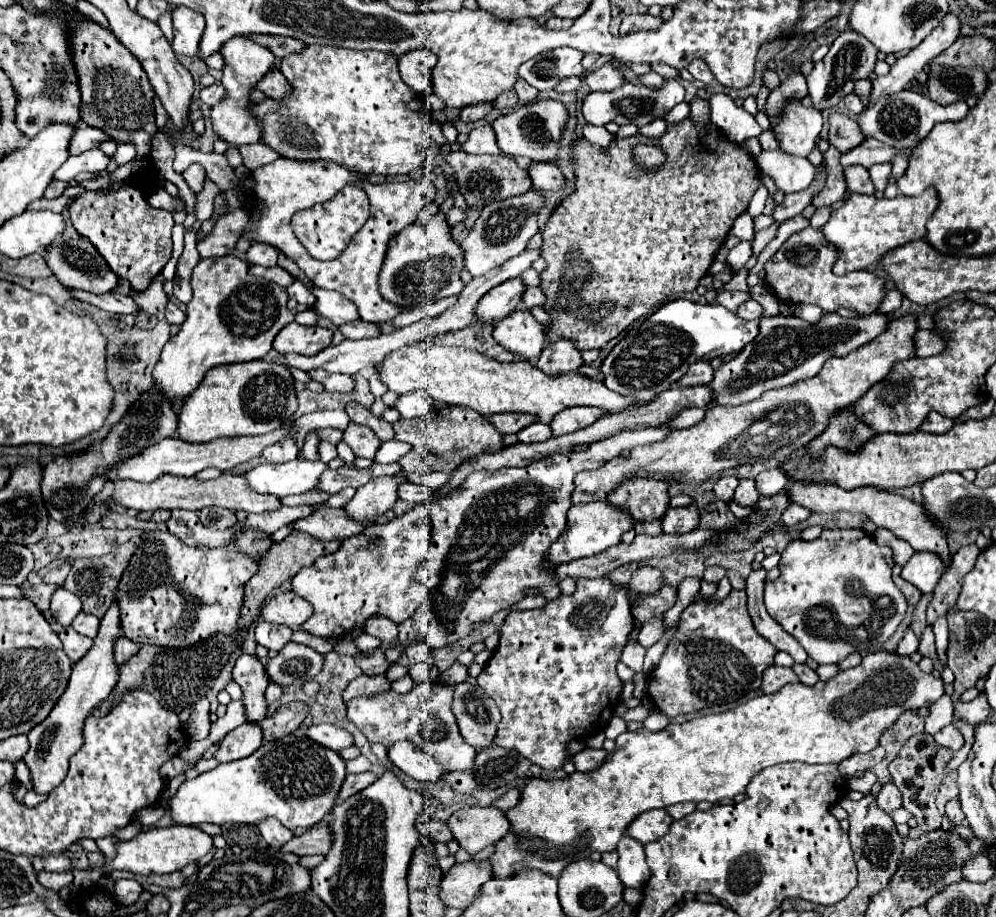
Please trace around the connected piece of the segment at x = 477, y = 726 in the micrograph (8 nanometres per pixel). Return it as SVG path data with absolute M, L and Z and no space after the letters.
M458 683L454 687L452 713L466 743L474 745L478 751L492 745L500 711L484 689L470 683Z

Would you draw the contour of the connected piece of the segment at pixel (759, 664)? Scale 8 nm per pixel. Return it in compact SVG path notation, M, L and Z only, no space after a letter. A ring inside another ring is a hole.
M732 589L728 597L712 603L692 601L682 611L678 631L648 679L648 697L668 717L738 701L760 687L762 671L774 665L776 651L754 629L744 591Z

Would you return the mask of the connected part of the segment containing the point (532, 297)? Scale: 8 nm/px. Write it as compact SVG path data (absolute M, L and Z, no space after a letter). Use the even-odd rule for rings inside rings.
M526 285L524 295L522 295L522 305L524 305L524 307L528 307L528 309L530 309L530 307L536 307L536 305L540 307L540 305L544 303L544 299L546 299L546 297L544 297L544 293L540 291L540 287L528 287L528 285Z

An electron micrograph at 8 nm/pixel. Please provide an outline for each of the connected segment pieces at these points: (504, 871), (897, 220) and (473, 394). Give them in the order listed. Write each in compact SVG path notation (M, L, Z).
M868 653L854 669L838 673L830 681L818 681L814 687L802 683L784 685L774 695L756 697L736 709L696 717L686 723L670 723L666 729L650 733L648 729L626 731L616 739L616 749L606 757L598 769L580 773L574 771L568 779L544 781L528 779L520 791L520 801L504 811L510 821L510 833L494 843L494 853L488 857L492 865L492 877L504 879L520 869L540 869L552 877L576 859L586 859L588 853L614 851L628 825L644 811L664 809L684 801L710 801L734 799L746 791L746 785L756 773L770 765L784 761L804 763L838 763L854 753L866 753L878 745L880 733L894 725L900 713L928 707L944 695L942 679L922 673L910 657L898 657L896 653Z
M930 187L918 197L906 197L898 195L894 199L886 197L874 197L874 195L860 195L852 193L850 199L838 207L828 223L822 227L822 233L826 241L830 241L838 249L838 259L834 263L832 273L834 275L846 275L850 271L864 271L880 263L884 253L916 241L924 239L926 235L926 223L932 217L932 213L938 207L938 195Z
M432 341L402 347L390 353L376 367L380 369L380 379L388 385L390 391L402 395L426 389L440 403L462 405L478 411L480 415L530 413L536 415L540 423L550 423L556 413L574 405L592 405L604 413L620 413L636 407L636 401L630 401L630 397L622 397L610 391L602 381L584 377L582 373L550 377L528 361L500 363L478 351L468 351L462 347L440 347Z

